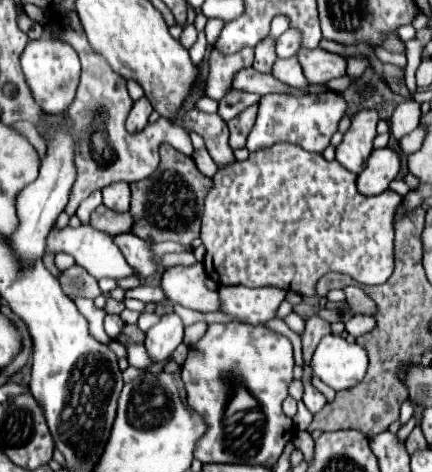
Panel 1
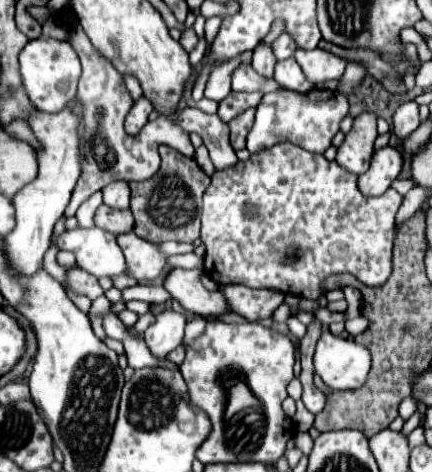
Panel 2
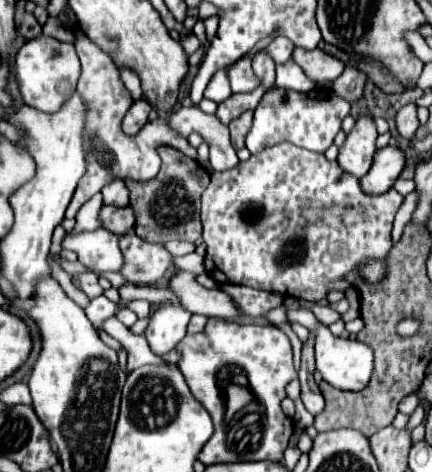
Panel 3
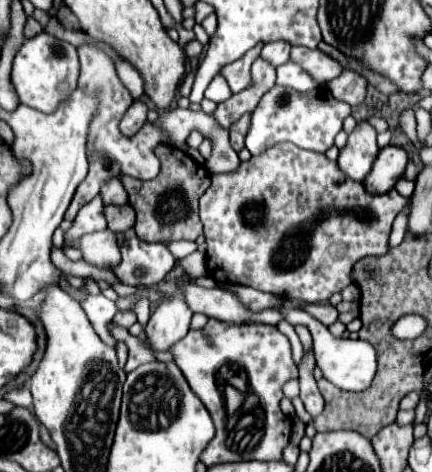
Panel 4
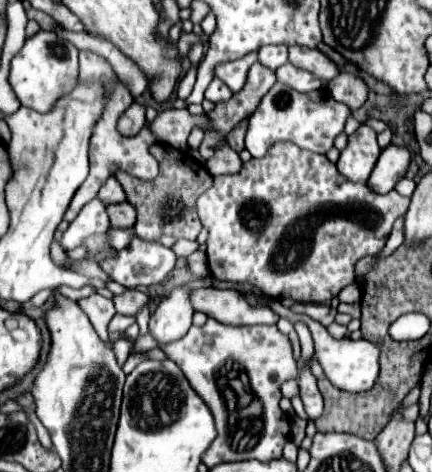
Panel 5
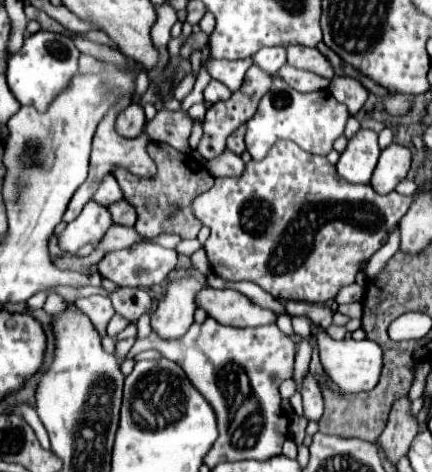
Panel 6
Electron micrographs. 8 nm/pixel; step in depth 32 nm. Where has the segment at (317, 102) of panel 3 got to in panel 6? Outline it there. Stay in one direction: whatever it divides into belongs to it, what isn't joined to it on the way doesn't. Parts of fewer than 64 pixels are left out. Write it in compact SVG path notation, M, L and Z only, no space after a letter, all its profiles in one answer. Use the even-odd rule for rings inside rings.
M274 76L270 90L262 96L256 114L246 124L246 150L250 152L252 160L264 160L274 142L292 140L308 154L328 156L334 140L344 134L348 118L350 116L344 104L340 104L330 92L320 90L302 94L290 88L280 76Z

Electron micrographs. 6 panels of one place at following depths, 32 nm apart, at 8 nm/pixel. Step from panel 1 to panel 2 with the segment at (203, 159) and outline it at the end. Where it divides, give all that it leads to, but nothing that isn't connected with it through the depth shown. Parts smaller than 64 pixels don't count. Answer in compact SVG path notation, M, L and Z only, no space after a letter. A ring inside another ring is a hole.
M200 146L198 150L196 150L196 162L198 162L198 166L208 174L208 176L212 176L212 172L216 172L214 168L212 168L212 162L210 162L210 158L208 158L208 150L206 150L206 146Z

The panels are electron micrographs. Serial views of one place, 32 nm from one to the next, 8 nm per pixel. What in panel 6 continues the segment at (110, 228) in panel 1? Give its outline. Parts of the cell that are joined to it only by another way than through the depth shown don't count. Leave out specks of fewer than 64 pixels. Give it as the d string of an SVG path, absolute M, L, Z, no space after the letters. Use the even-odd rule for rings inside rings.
M118 200L108 206L114 224L124 224L124 226L134 226L136 224L136 210L130 206L126 200Z

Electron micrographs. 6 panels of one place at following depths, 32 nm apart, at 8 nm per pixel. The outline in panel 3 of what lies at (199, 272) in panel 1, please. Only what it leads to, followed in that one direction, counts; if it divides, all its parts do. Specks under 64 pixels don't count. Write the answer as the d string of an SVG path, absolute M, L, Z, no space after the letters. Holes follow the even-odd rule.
M178 272L172 278L170 288L192 314L204 314L204 316L222 318L222 320L234 320L244 316L230 294L226 294L220 288L208 290L200 286L196 278L188 276L188 272Z

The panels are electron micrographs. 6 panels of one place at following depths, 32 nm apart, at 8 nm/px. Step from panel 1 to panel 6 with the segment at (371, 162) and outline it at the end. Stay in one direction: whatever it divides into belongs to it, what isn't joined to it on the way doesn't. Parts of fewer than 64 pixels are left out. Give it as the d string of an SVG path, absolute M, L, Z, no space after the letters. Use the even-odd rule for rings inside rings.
M390 144L380 154L380 164L376 166L376 176L372 176L372 184L376 192L388 194L392 192L408 174L412 164L410 150L400 144Z

